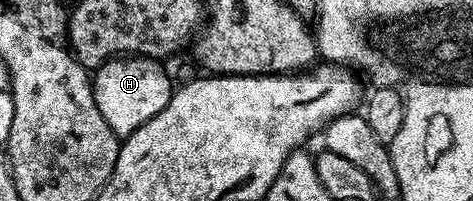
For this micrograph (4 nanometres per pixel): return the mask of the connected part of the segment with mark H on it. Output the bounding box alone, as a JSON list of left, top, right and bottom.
[93,54,172,137]

